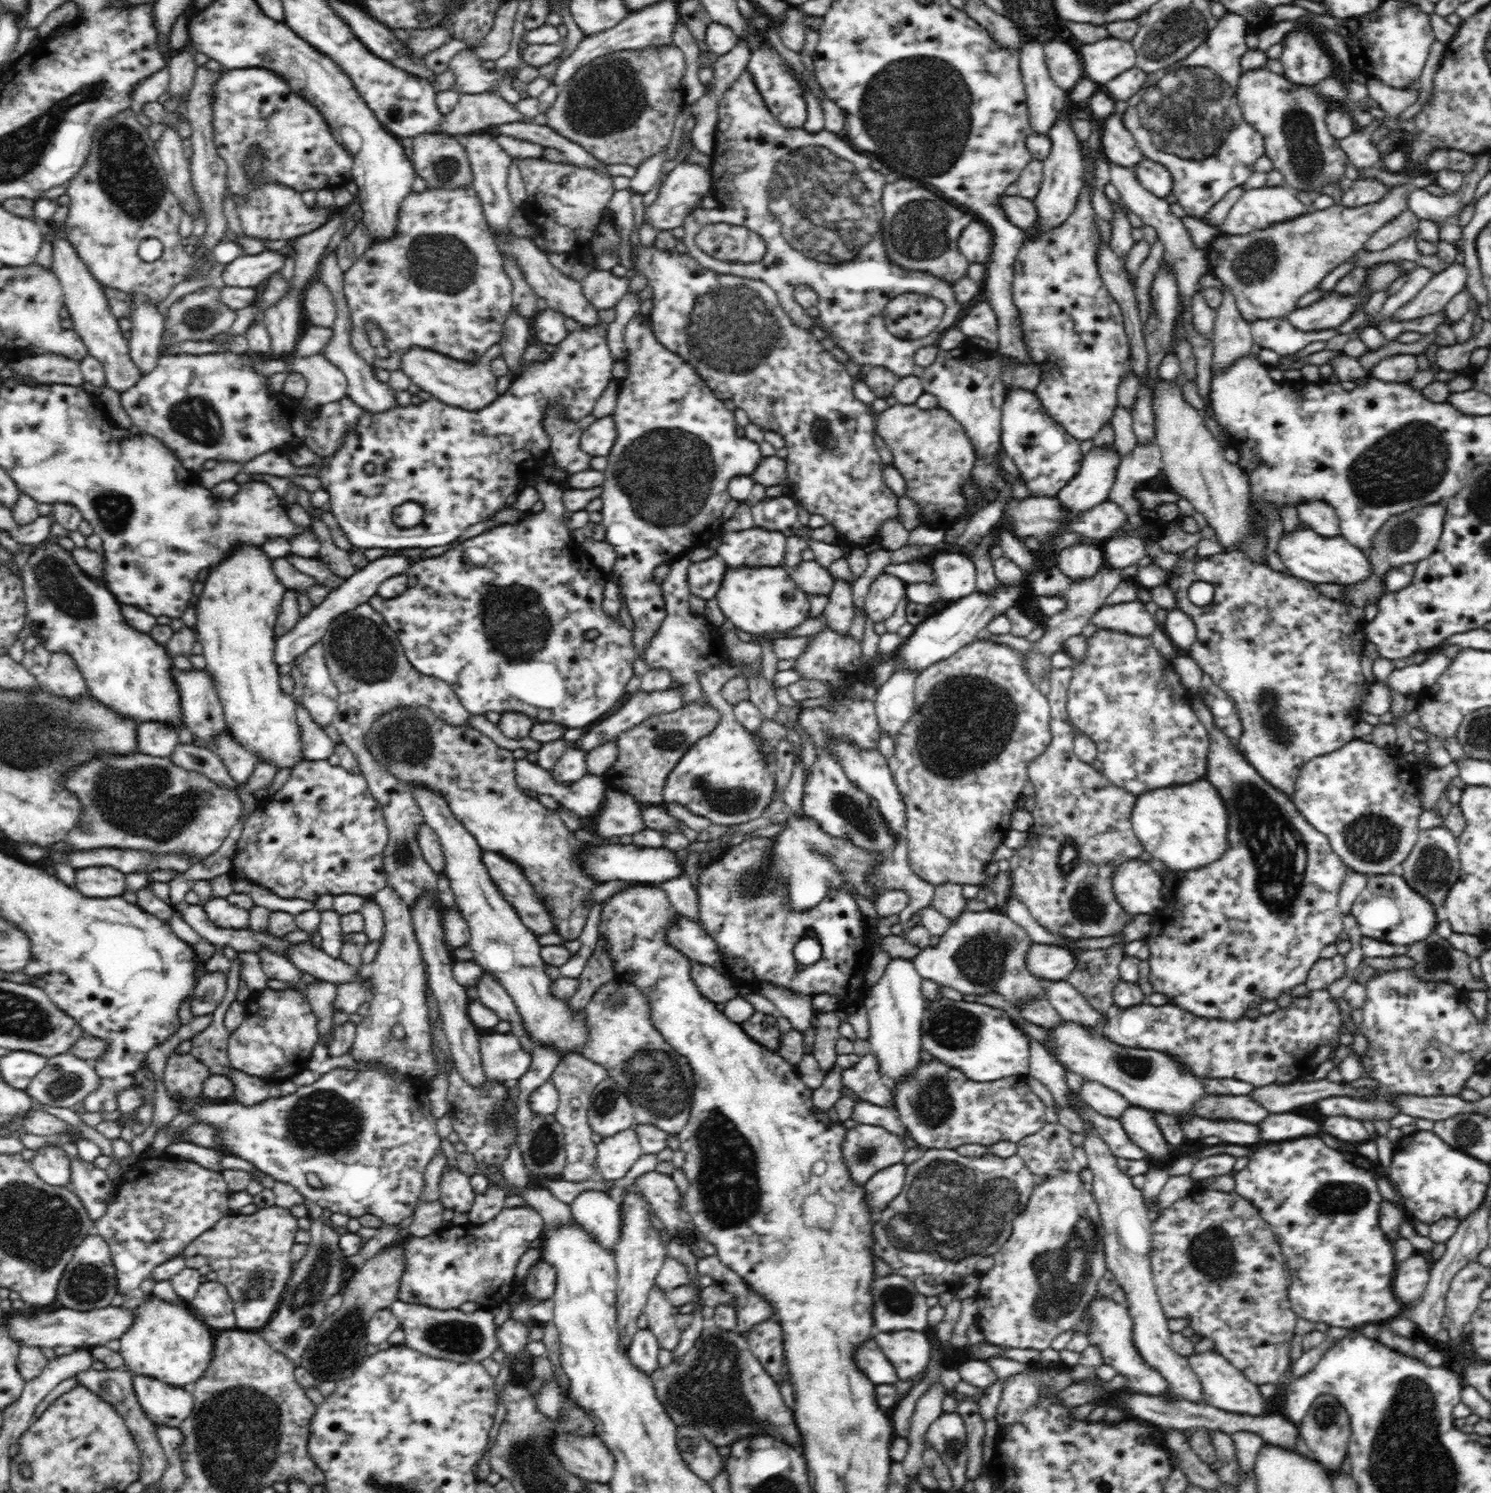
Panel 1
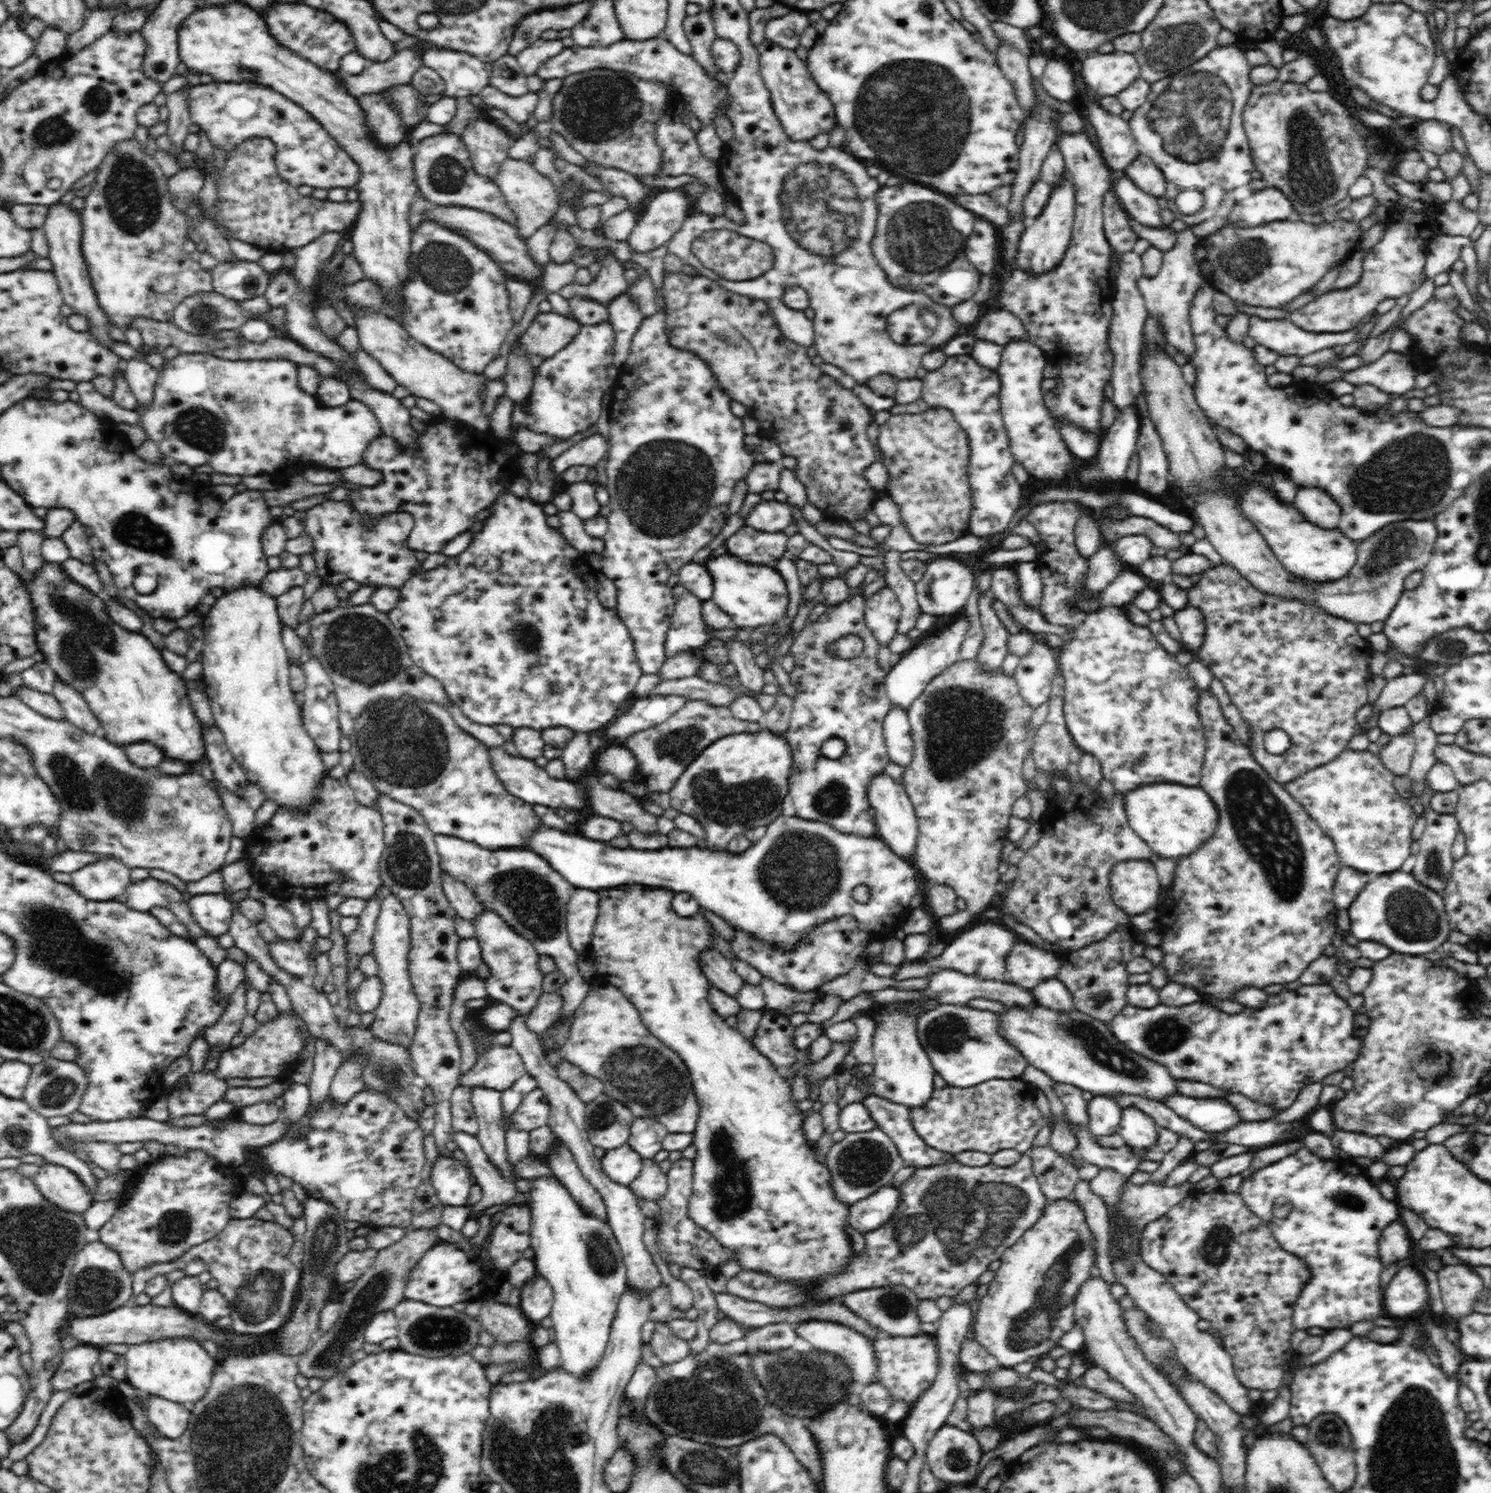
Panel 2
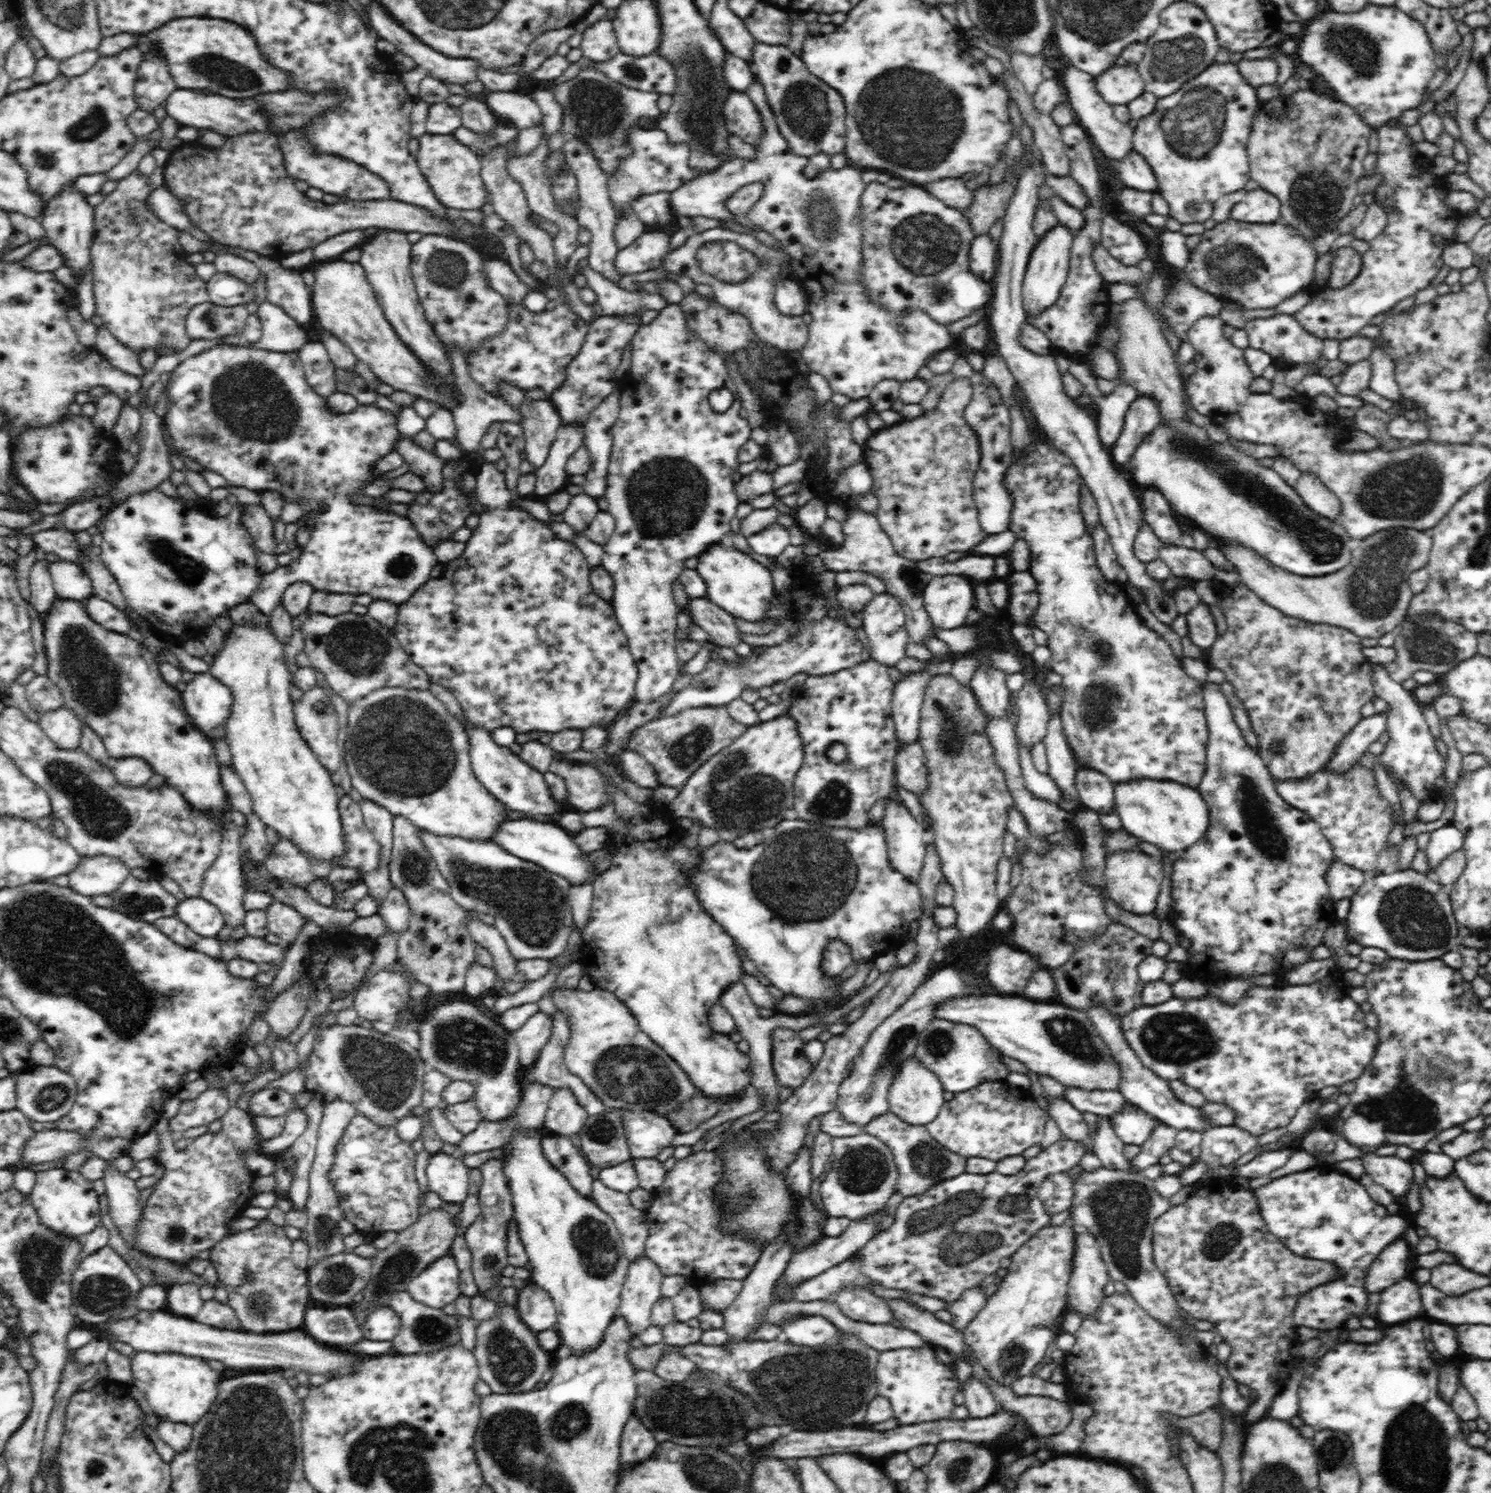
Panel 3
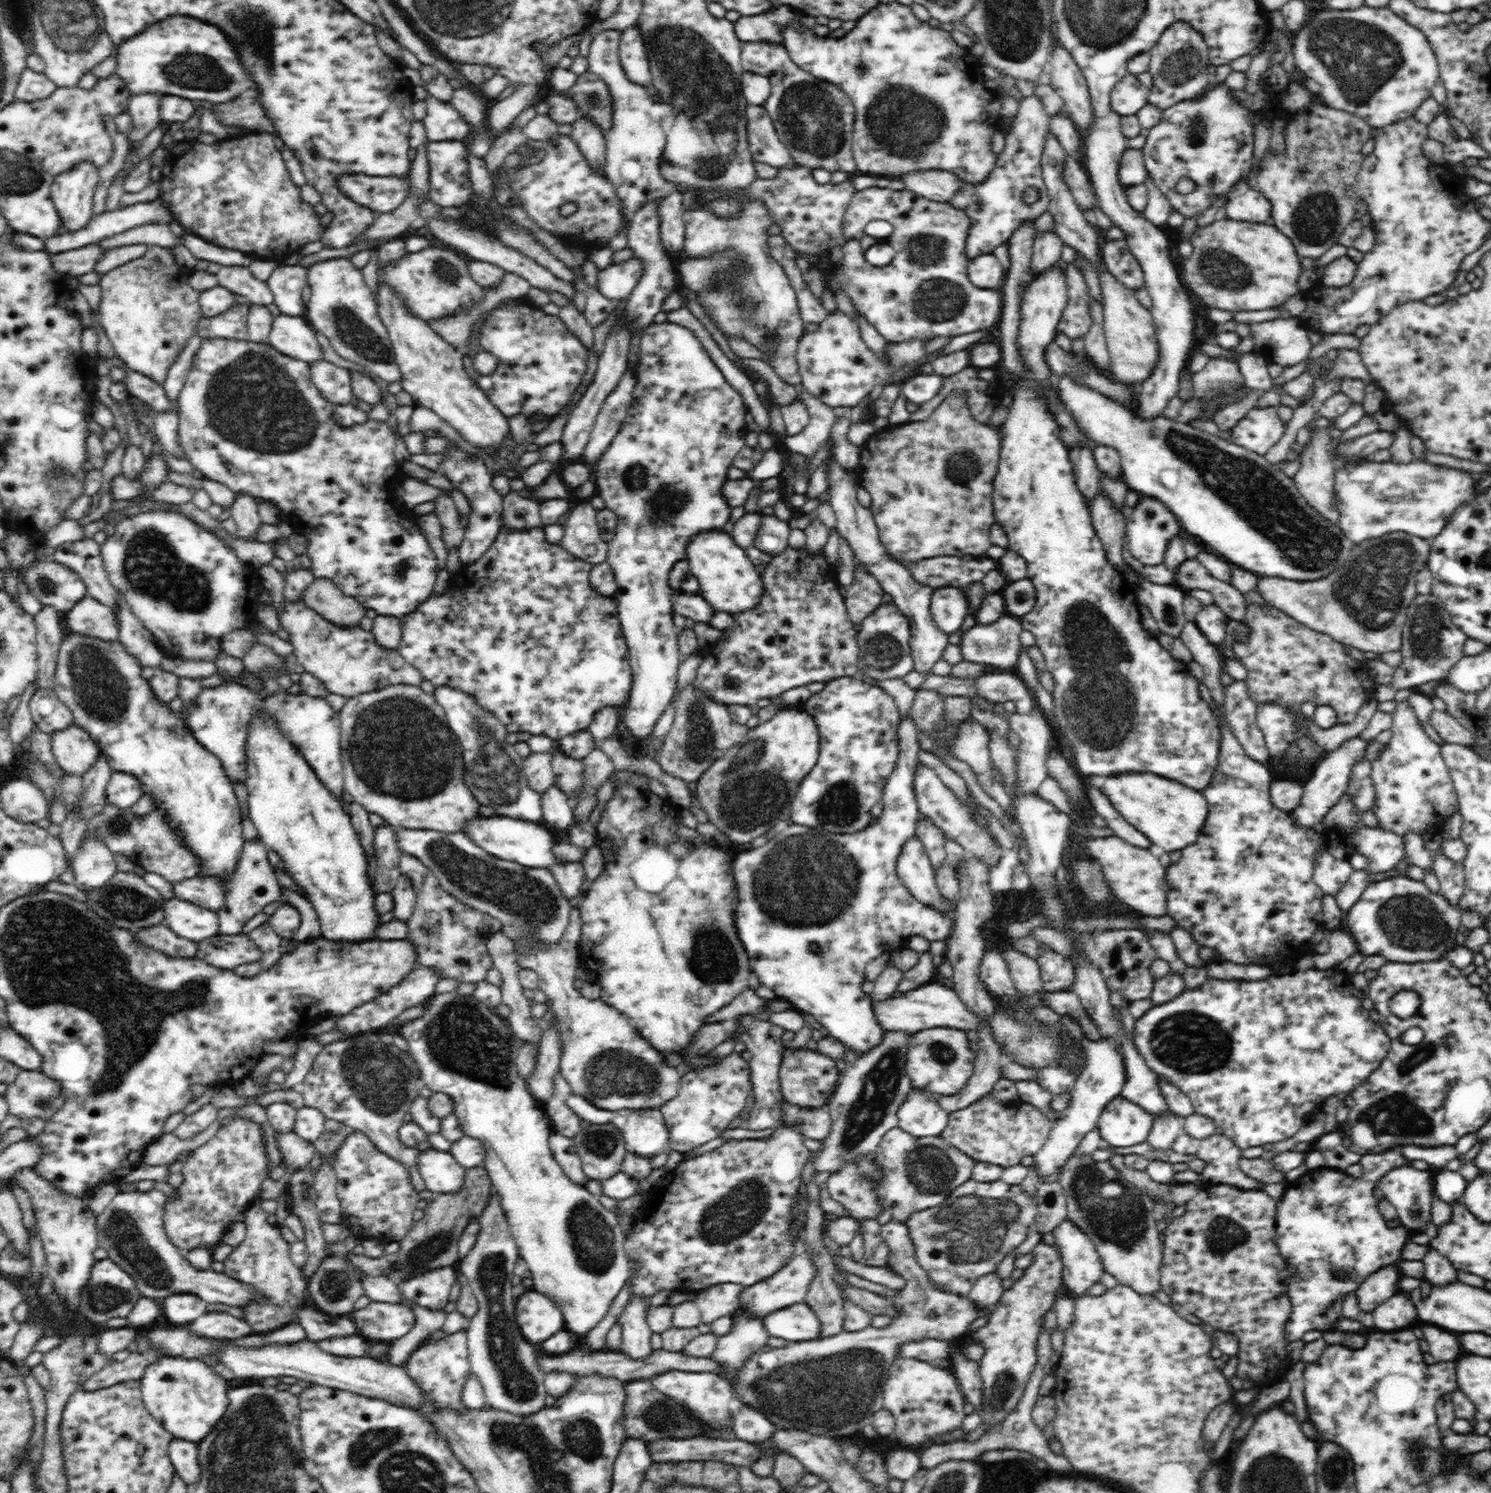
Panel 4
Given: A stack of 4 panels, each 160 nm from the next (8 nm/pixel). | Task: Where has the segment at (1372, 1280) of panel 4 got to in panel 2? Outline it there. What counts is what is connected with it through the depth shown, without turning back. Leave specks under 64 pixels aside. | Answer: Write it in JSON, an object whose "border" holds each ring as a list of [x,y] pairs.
{"border":[[[1400,1220],[1392,1222],[1382,1231],[1379,1241],[1382,1266],[1396,1264],[1396,1262],[1410,1257],[1412,1239],[1408,1229]]]}

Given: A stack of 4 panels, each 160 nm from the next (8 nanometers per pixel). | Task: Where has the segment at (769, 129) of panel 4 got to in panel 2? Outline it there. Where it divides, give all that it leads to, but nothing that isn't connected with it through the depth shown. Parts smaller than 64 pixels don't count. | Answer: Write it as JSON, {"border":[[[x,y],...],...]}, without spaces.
{"border":[[[658,37],[644,41],[623,39],[606,47],[586,48],[575,44],[572,47],[564,47],[560,54],[542,64],[538,68],[537,75],[544,81],[550,78],[563,79],[570,74],[578,74],[594,68],[605,68],[616,72],[626,71],[636,78],[665,82],[666,86],[670,86],[678,93],[680,100],[687,102],[689,114],[700,120],[701,129],[696,134],[700,152],[712,162],[720,156],[724,142],[716,133],[714,118],[718,114],[726,115],[726,84],[718,83],[714,77],[710,77],[710,73],[706,73],[706,69],[692,55],[680,52],[670,41]]]}

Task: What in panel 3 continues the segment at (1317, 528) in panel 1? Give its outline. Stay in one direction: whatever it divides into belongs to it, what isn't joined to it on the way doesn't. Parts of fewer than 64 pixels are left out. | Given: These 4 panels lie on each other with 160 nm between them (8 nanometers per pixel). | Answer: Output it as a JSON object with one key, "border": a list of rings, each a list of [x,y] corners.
{"border":[[[1302,473],[1293,487],[1308,508],[1330,520],[1338,519],[1340,500],[1314,473]]]}

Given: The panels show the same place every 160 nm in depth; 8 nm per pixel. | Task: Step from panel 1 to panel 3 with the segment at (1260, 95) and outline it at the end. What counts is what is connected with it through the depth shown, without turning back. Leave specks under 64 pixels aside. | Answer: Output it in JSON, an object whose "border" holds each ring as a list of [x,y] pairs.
{"border":[[[1296,90],[1294,94],[1279,95],[1277,98],[1271,100],[1262,100],[1262,108],[1258,110],[1258,114],[1254,114],[1254,122],[1251,123],[1250,136],[1246,150],[1249,158],[1249,167],[1251,172],[1251,179],[1258,184],[1259,188],[1264,189],[1266,192],[1273,194],[1281,202],[1280,221],[1282,224],[1293,227],[1294,230],[1302,232],[1306,239],[1316,240],[1321,235],[1331,236],[1332,230],[1337,229],[1338,224],[1346,215],[1354,211],[1354,198],[1356,198],[1358,180],[1364,176],[1364,167],[1362,162],[1370,152],[1368,152],[1368,138],[1372,134],[1373,127],[1365,123],[1365,119],[1357,113],[1356,110],[1350,108],[1346,103],[1328,99],[1314,93],[1312,90]]]}

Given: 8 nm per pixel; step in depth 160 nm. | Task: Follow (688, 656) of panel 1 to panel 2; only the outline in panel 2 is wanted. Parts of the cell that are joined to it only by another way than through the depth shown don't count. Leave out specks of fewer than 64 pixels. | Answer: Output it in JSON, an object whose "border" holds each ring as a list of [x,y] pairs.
{"border":[[[681,583],[672,588],[675,600],[670,628],[666,634],[664,651],[666,658],[678,653],[700,649],[710,641],[701,617],[702,601]]]}

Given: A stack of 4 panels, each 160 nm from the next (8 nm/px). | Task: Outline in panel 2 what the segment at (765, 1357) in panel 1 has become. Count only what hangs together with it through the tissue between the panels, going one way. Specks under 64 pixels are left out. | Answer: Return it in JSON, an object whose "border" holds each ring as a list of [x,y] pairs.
{"border":[[[790,1323],[768,1324],[760,1328],[754,1328],[750,1333],[744,1334],[744,1340],[747,1342],[747,1352],[776,1352],[779,1350],[794,1349],[798,1352],[814,1350],[815,1348],[803,1338],[795,1333],[795,1325]]]}

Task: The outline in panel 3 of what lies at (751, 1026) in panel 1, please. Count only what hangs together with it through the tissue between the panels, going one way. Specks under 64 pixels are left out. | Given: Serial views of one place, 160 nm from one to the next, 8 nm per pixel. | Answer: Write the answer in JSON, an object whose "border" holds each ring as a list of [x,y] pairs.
{"border":[[[784,1026],[774,1028],[770,1042],[772,1067],[779,1084],[784,1088],[798,1090],[815,1066],[805,1055],[807,1042],[800,1038],[799,1031]]]}

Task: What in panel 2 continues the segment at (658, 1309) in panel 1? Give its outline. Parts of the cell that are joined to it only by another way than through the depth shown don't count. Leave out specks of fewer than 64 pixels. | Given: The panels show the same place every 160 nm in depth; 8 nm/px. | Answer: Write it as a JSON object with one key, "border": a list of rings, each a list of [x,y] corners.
{"border":[[[670,1322],[656,1323],[649,1341],[652,1350],[662,1364],[674,1364],[692,1354],[688,1341],[678,1338],[669,1327]]]}

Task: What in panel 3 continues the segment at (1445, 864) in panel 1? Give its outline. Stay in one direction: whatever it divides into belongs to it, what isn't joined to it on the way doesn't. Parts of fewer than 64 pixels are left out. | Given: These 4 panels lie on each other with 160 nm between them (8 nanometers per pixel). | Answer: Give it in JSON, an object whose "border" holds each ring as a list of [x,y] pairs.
{"border":[[[1452,822],[1430,834],[1430,842],[1425,853],[1432,868],[1439,865],[1447,856],[1463,848],[1463,835]]]}

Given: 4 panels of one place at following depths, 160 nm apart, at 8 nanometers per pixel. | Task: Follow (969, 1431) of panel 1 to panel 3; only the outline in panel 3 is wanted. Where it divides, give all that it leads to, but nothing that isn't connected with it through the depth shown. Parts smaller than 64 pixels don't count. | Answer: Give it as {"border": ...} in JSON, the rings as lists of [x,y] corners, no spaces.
{"border":[[[972,1374],[967,1381],[961,1383],[965,1396],[965,1406],[972,1418],[986,1418],[996,1413],[996,1402],[990,1387],[980,1381],[980,1377]]]}

